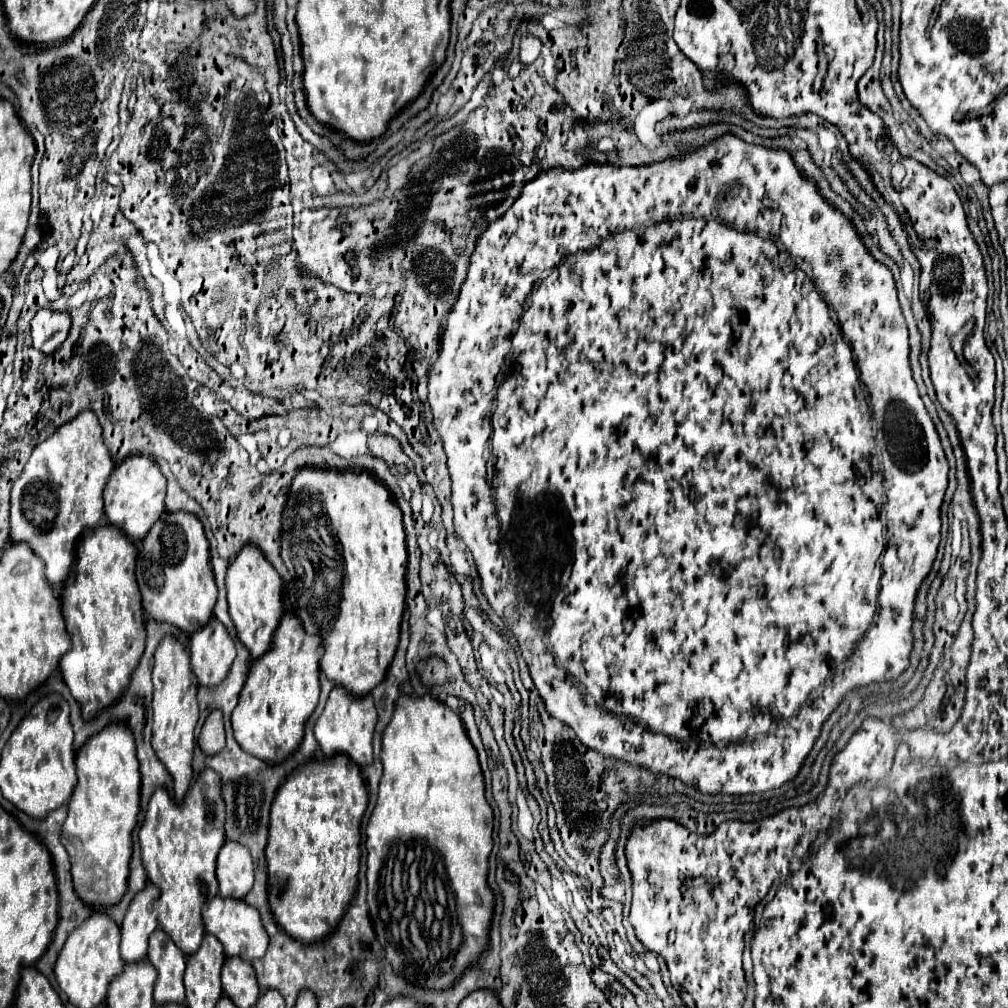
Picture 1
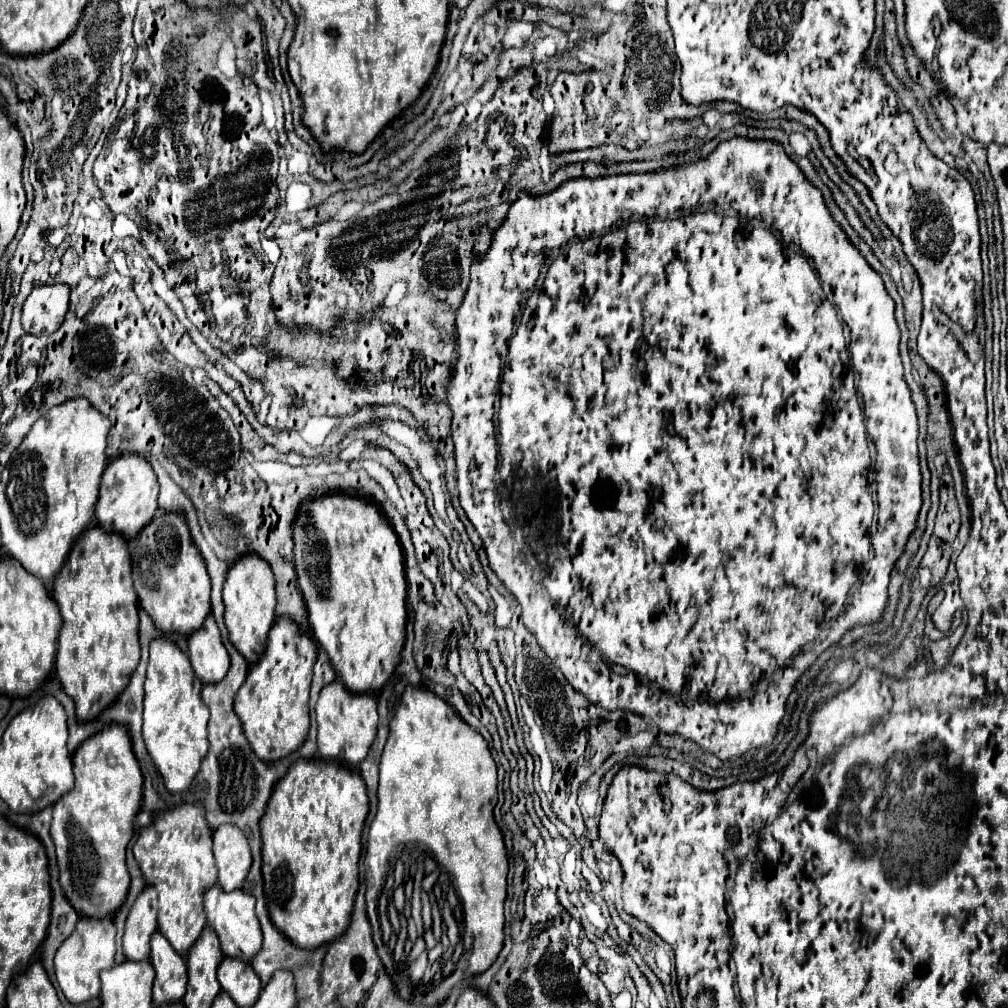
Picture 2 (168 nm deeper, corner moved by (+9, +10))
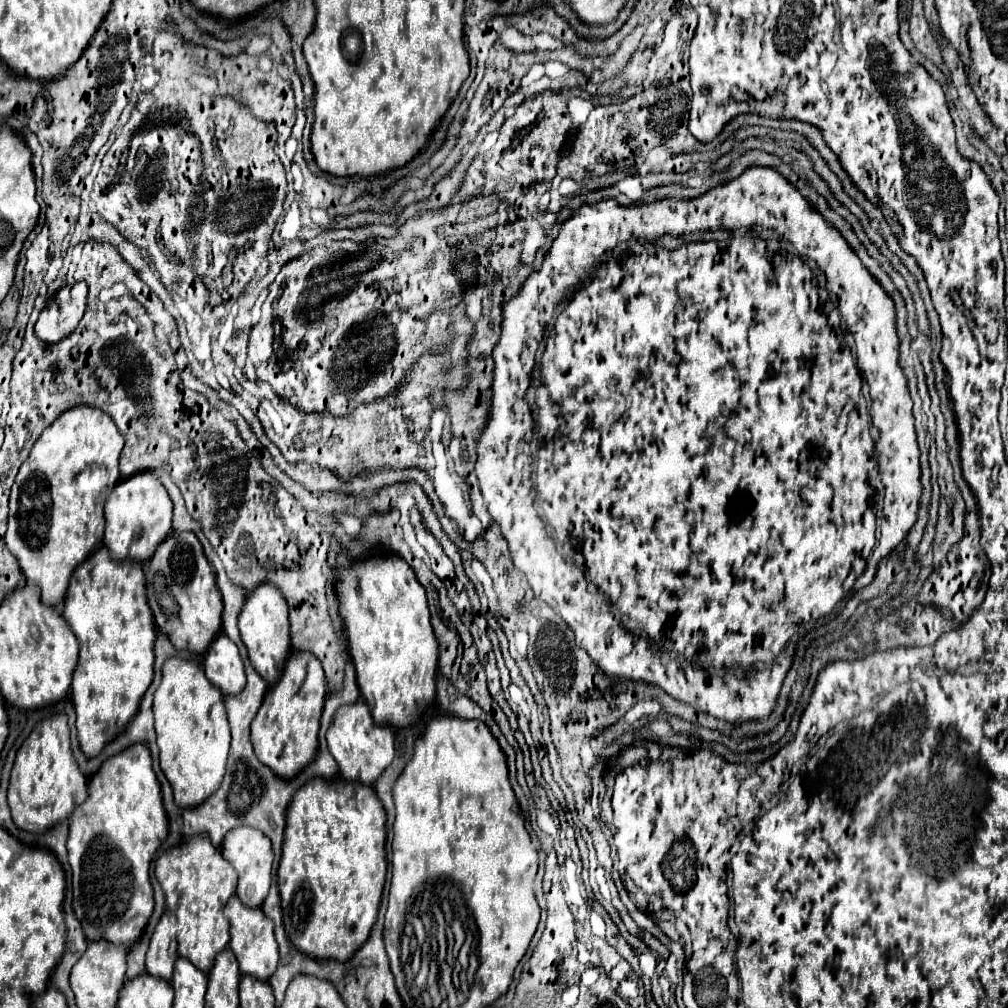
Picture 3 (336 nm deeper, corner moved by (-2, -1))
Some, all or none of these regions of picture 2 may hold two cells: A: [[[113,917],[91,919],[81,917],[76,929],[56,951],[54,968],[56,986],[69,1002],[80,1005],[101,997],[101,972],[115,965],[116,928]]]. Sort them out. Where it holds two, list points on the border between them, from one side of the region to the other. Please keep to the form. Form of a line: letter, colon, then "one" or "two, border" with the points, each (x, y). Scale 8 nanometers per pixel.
A: one

